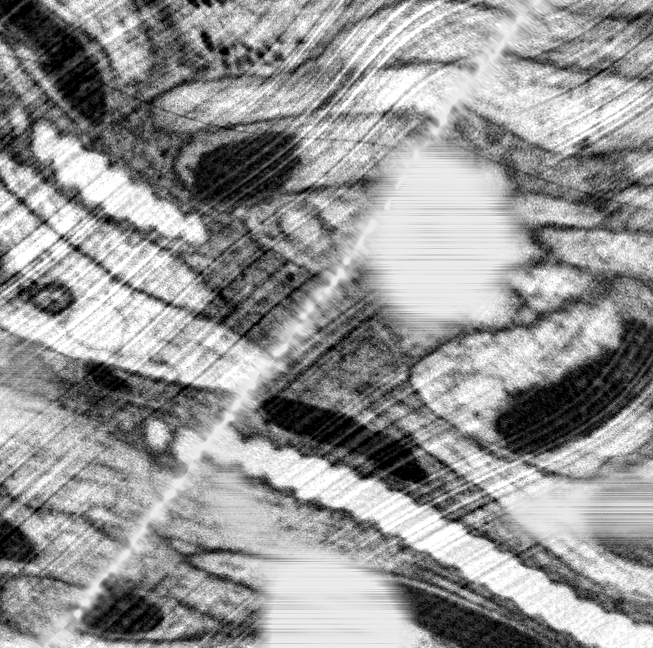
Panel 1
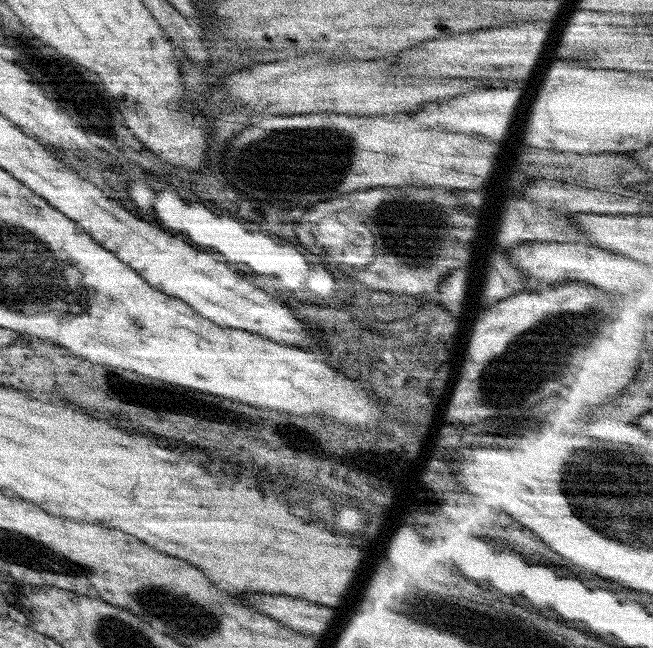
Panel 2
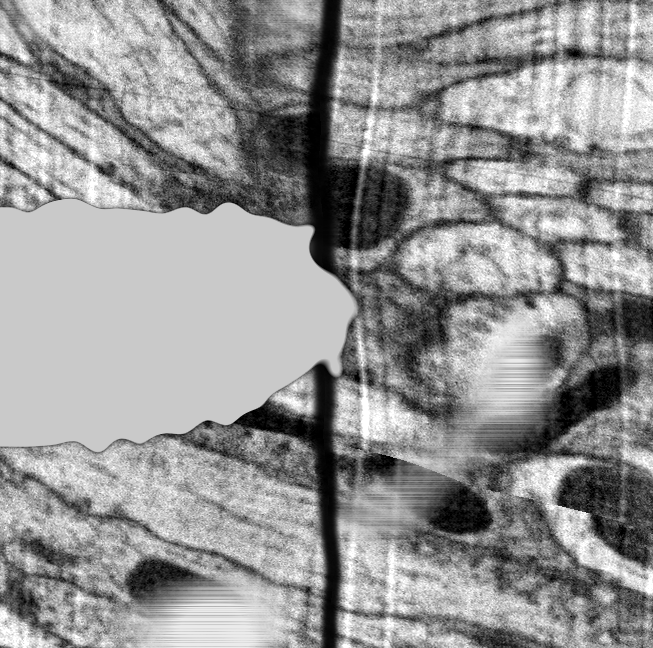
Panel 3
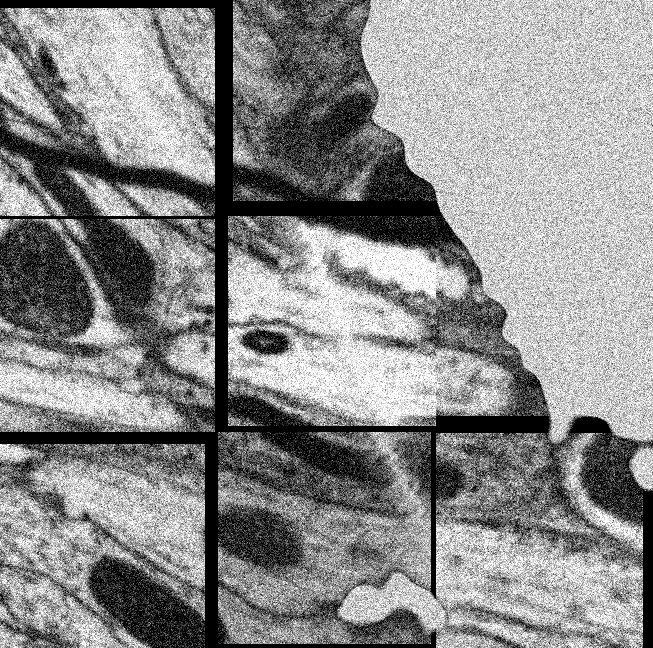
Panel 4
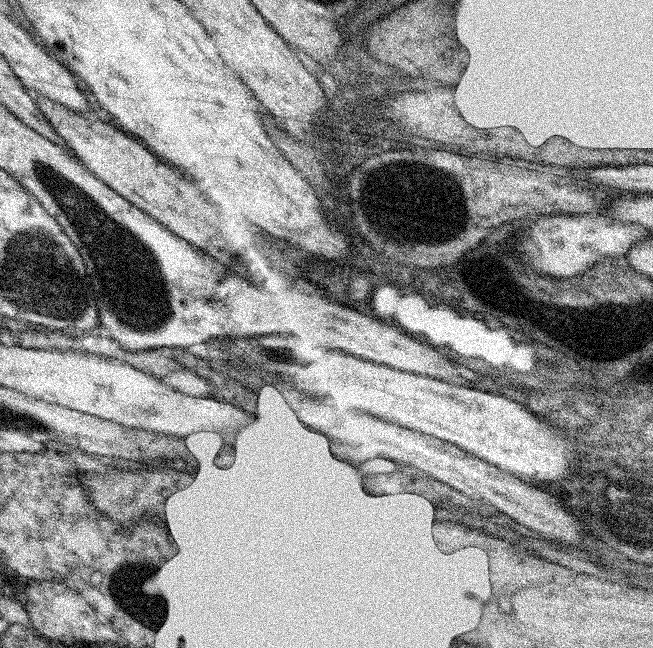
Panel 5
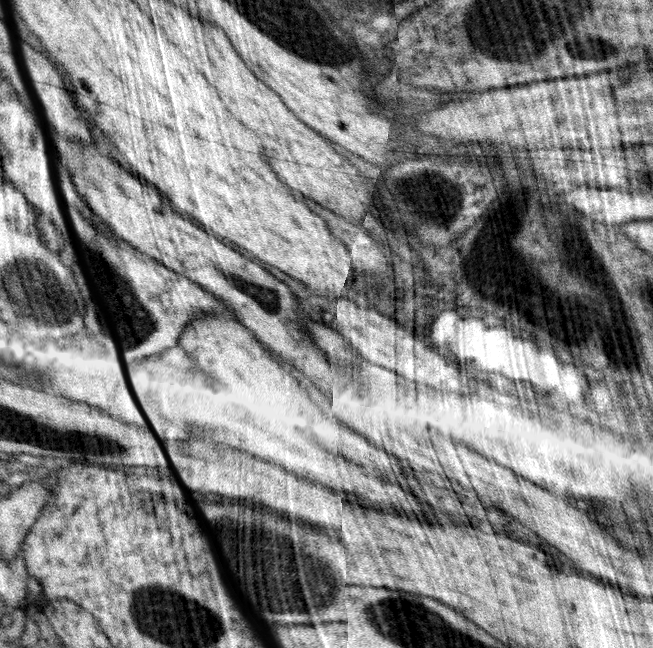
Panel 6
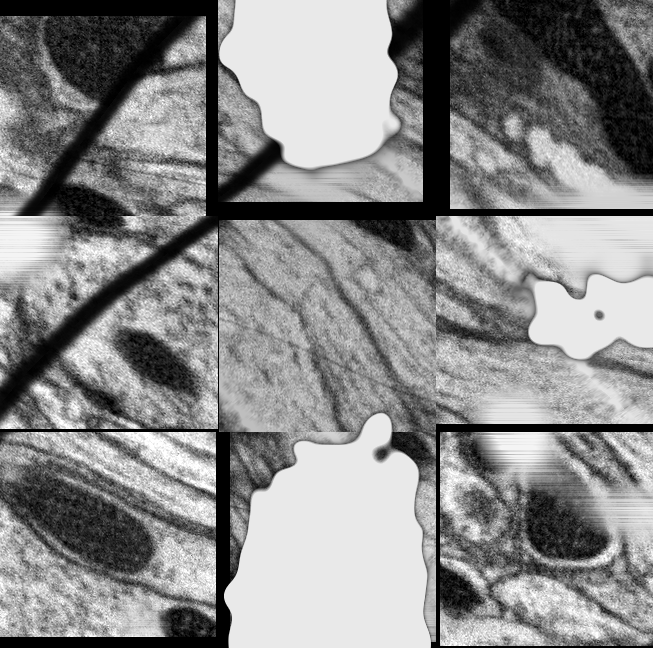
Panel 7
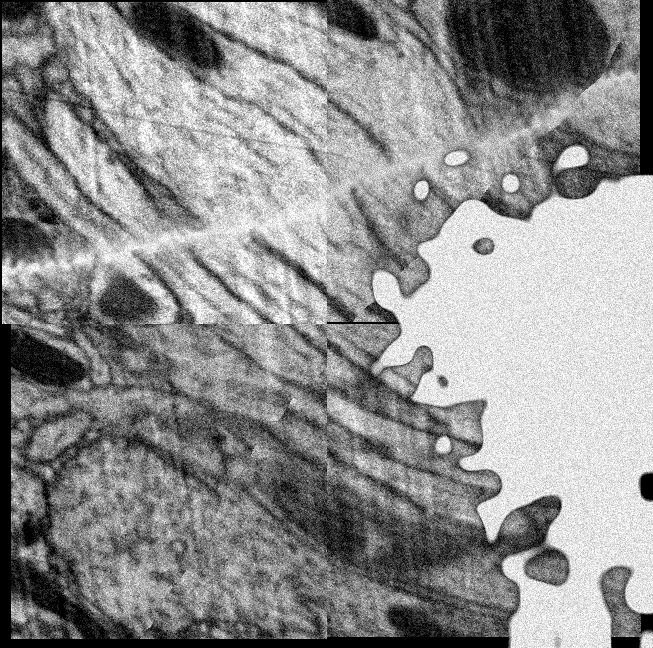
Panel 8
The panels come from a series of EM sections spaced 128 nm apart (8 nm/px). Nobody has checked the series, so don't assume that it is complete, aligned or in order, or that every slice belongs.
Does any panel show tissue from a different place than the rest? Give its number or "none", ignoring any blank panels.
none

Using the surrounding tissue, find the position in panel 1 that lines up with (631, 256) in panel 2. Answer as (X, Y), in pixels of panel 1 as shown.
(646, 279)

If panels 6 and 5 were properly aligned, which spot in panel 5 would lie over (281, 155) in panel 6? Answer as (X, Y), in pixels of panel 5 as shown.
(294, 114)

